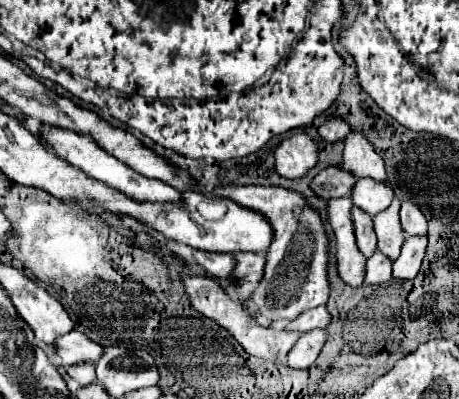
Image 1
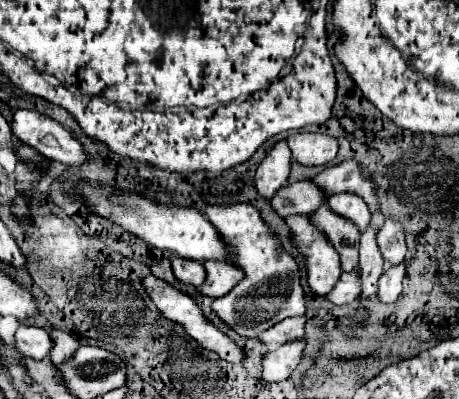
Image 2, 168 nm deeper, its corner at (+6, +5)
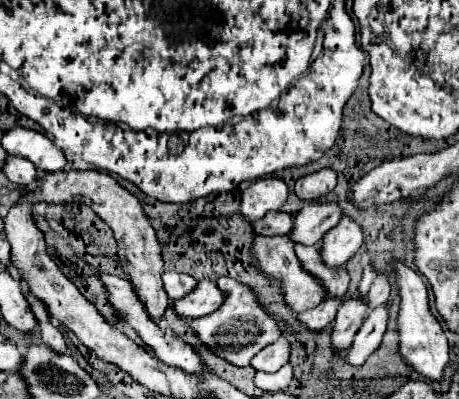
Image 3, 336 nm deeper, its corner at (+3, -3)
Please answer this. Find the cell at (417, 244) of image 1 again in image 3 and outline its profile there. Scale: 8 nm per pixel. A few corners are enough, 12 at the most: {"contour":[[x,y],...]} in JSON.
{"contour":[[389,306],[369,312],[347,362],[363,364],[377,350],[389,320]]}

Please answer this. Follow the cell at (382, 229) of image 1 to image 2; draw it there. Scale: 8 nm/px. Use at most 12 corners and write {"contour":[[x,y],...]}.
{"contour":[[376,232],[360,238],[360,298],[378,292],[384,260],[376,246]]}

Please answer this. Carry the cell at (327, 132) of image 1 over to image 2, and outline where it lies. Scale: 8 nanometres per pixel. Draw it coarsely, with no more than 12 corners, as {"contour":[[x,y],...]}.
{"contour":[[296,132],[288,138],[302,166],[324,166],[338,154],[328,134]]}

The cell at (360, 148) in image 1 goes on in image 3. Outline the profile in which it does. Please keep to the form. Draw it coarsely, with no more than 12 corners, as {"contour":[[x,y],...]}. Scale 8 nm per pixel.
{"contour":[[309,200],[289,236],[317,244],[343,216],[339,202]]}

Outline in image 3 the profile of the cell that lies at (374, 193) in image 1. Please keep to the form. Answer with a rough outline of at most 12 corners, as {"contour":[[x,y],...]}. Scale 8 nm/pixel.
{"contour":[[349,216],[323,236],[327,266],[345,264],[363,244]]}

